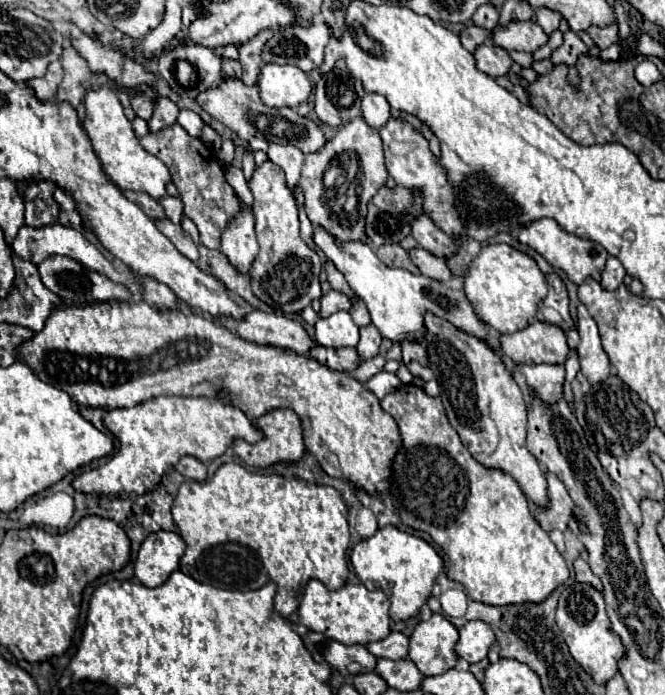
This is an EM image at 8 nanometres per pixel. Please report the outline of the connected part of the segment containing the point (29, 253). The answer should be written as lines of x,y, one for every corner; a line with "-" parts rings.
57,223
57,225
47,225
47,227
41,227
41,229
33,229
33,227
23,225
23,227
19,229
19,233
17,233
17,237
15,237
15,241
13,241
11,247
13,247
13,251
15,251
19,257
25,257
25,259
33,261
35,265
41,263
41,261
43,261
45,257
49,257
49,255
65,255
65,257
69,257
69,259
81,263
85,269
97,271
97,273
105,275
107,279
111,279
113,283
123,285
123,287
129,291
129,295
131,295
131,303
141,303
141,301
143,301
143,285
139,283
139,279
133,277
133,273
131,273
129,269
117,271
111,261
107,261
89,241
85,241
85,237
83,237
79,231
75,231
75,229
71,229
71,227
65,227
65,225
61,225
61,223

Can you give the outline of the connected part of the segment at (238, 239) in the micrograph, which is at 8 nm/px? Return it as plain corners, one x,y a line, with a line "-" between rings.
241,201
239,213
233,215
227,229
221,237
221,251
229,257
229,261
243,273
249,271
253,259
259,253
259,245
255,239
255,217
251,209

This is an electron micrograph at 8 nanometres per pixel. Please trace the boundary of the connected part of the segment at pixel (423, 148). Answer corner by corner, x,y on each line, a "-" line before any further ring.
389,119
383,129
379,129
383,145
385,145
385,165
389,175
395,179
397,185
401,187
415,187
421,189
425,197
425,209
429,209
429,217
445,231
451,235
463,235
461,233
461,221
459,215
453,207
453,193
451,187
445,179
445,171
439,165
439,159
435,159
429,151
427,139
417,133
405,119

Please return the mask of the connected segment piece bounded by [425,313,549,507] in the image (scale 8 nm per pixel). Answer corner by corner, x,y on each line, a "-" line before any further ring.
429,313
429,317
425,317
425,327
427,327
425,347
429,353
431,369
435,371
437,381
441,385
441,401
443,401
447,419
449,419
451,427
459,433
463,445
469,449
469,453
483,467
509,473
519,483
519,487
523,489
529,503
533,503
537,507
549,507
545,471
539,467
537,459
529,453
527,443
525,443
525,437
527,437
527,403
525,403
521,389
513,381
511,371
503,363
503,357
499,353
491,351
487,345
481,345
481,341
477,341
475,337
461,333
457,327
449,325
449,321
433,317
431,313

